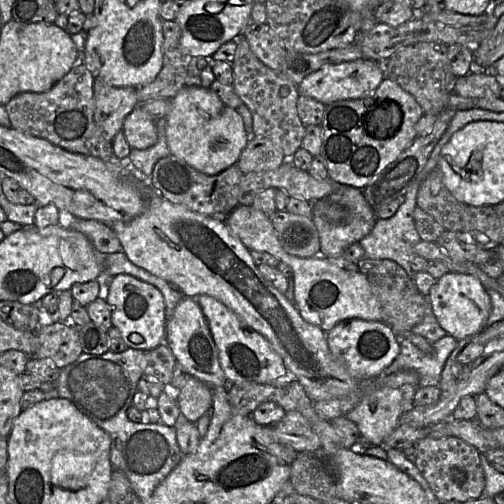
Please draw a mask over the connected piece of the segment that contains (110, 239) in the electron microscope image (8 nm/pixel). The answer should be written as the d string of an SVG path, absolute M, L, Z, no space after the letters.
M60 212L58 225L83 233L99 253L110 254L122 251L121 243L112 228L97 220L80 219Z

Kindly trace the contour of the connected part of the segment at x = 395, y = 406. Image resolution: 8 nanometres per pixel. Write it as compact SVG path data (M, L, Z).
M404 384L400 388L375 389L362 395L357 405L346 414L346 418L356 423L360 437L373 446L379 446L386 437L398 426L402 414L412 410L413 396L418 386Z

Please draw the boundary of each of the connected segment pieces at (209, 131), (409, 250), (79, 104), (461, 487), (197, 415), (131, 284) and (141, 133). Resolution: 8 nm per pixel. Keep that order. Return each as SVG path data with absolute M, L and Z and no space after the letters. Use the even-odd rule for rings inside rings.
M183 87L169 100L166 142L170 154L206 175L216 175L236 164L249 139L243 119L209 88Z
M428 159L424 169L417 179L408 188L403 196L403 201L397 212L390 218L377 219L371 232L359 241L365 252L365 258L369 259L390 259L399 264L405 271L413 276L410 261L414 257L414 246L421 240L415 228L413 213L417 207L417 193L421 181L433 170L437 168L434 159Z
M84 64L71 70L46 92L25 92L14 96L4 107L11 127L25 134L48 140L72 153L93 156L104 161L121 161L113 154L111 141L106 140L94 119L95 76Z
M449 436L441 439L424 437L415 443L415 448L414 464L439 501L464 502L481 497L485 476L480 460L481 453L474 446L460 438Z
M188 376L184 386L178 391L177 404L181 414L195 423L211 410L212 388L193 376Z
M116 275L105 300L111 307L113 327L119 330L128 348L150 351L165 344L165 300L158 288L130 275Z
M137 105L125 118L122 131L128 144L134 149L147 149L157 142L155 120Z

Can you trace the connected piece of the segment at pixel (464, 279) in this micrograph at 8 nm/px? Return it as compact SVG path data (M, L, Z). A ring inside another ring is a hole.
M450 271L437 279L427 298L434 316L447 335L460 341L484 330L491 302L487 289L476 276Z

